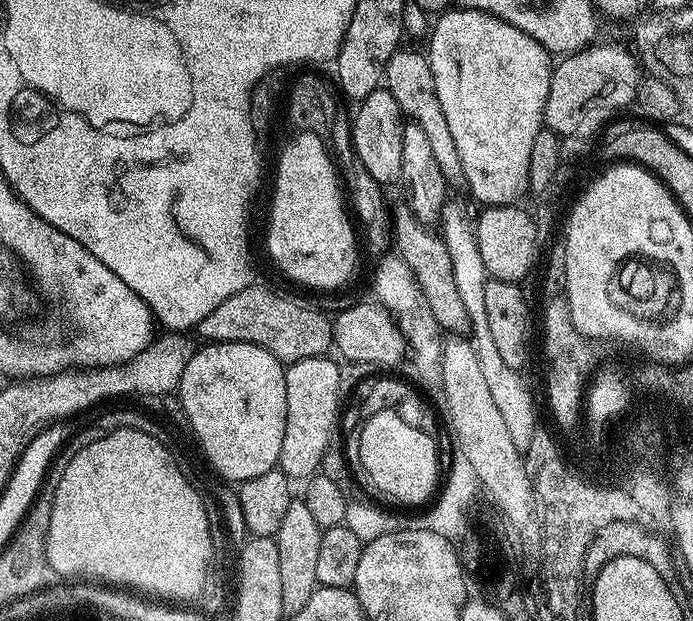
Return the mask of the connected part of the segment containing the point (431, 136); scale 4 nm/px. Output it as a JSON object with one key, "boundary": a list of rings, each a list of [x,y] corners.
{"boundary":[[[398,50],[392,55],[390,62],[386,62],[382,84],[394,98],[394,102],[398,102],[401,116],[416,124],[418,130],[422,130],[422,134],[426,134],[428,144],[434,153],[434,162],[438,162],[438,170],[442,170],[449,189],[463,189],[465,183],[462,158],[458,158],[458,145],[454,143],[454,137],[450,135],[450,125],[446,122],[442,102],[438,102],[438,90],[434,90],[434,74],[428,65],[427,55],[423,51]]]}

